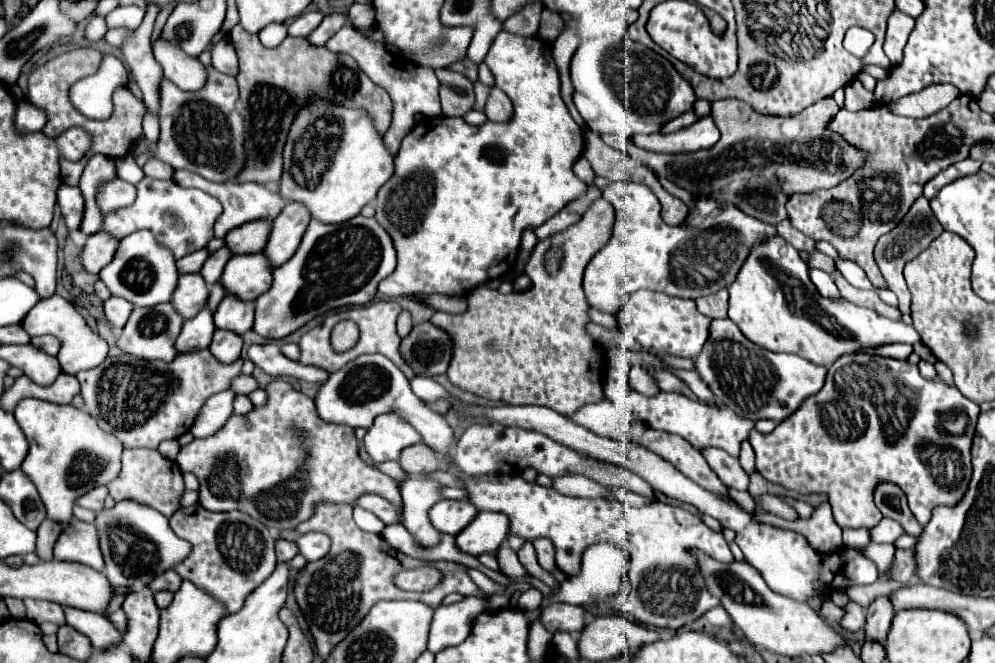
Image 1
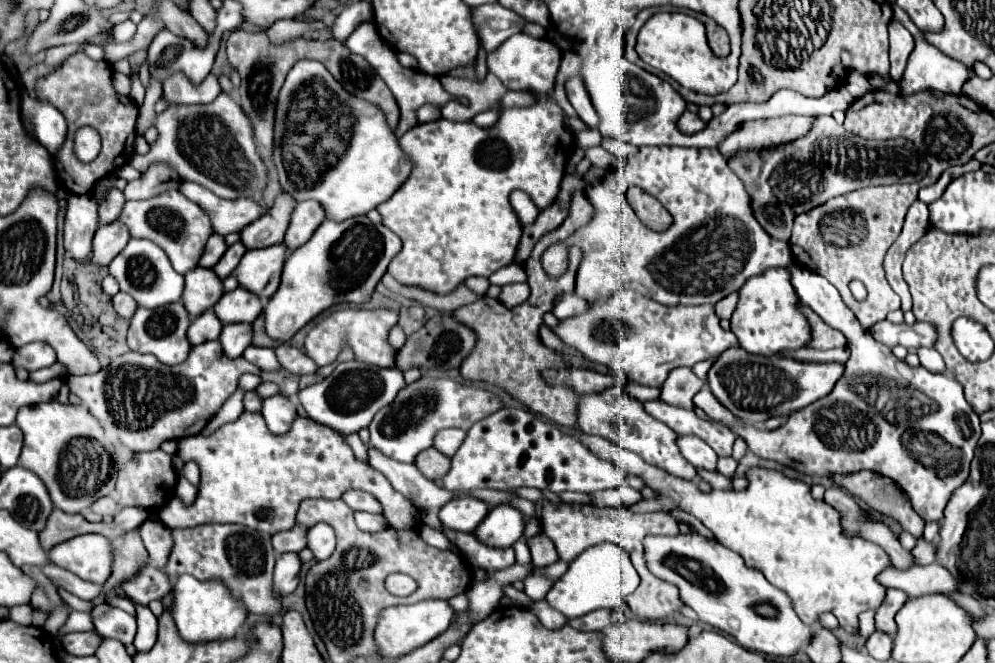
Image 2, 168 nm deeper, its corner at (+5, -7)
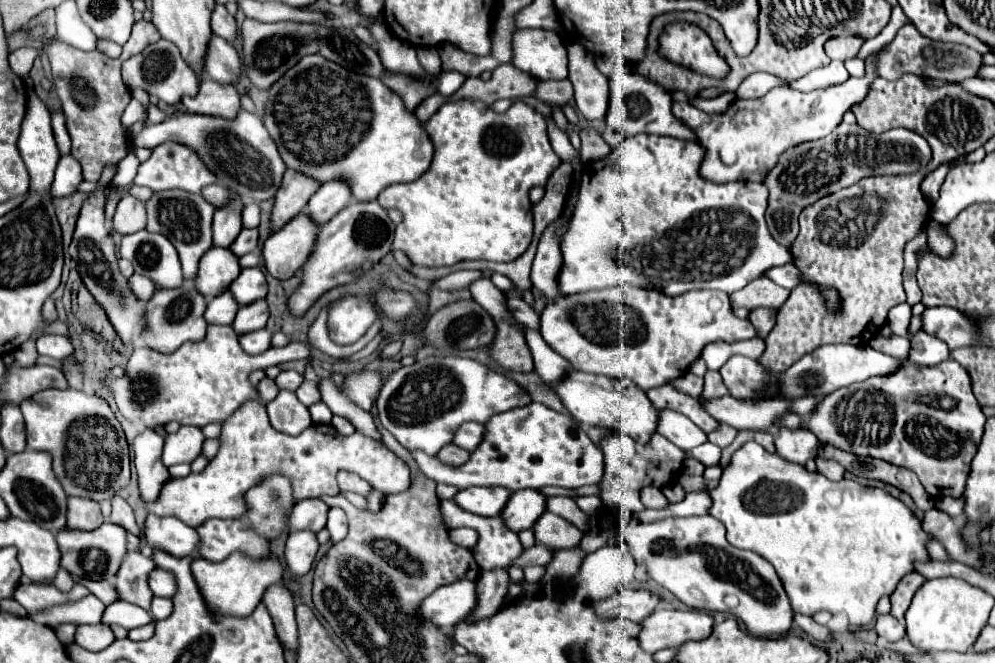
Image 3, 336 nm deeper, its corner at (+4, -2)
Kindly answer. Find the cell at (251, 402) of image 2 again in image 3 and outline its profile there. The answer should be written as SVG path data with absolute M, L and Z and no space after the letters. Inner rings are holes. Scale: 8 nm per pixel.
M265 377L265 379L261 379L259 385L257 385L257 393L259 393L259 397L261 397L263 403L269 403L269 401L273 401L273 399L277 397L279 389L277 389L277 385L275 385L273 379L267 379L267 377Z

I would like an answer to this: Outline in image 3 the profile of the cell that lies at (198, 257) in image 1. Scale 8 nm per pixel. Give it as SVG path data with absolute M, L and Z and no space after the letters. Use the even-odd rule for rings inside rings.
M239 195L227 205L215 211L213 217L213 247L229 247L241 231L243 201Z

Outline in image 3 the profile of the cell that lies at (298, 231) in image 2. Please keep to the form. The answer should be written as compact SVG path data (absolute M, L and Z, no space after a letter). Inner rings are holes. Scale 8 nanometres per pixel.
M327 181L327 185L321 185L309 199L305 213L309 213L309 217L317 221L317 225L323 225L333 215L337 215L349 201L351 191L345 181Z

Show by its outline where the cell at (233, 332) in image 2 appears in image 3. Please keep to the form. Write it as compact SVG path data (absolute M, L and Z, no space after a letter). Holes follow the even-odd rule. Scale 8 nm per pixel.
M261 299L261 301L255 301L253 305L245 305L243 309L239 309L233 321L233 329L241 337L243 333L253 333L257 329L263 329L267 319L269 319L269 307Z

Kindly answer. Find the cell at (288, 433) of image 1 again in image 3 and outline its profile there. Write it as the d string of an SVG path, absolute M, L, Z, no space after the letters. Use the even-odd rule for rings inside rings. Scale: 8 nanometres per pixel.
M245 401L243 407L239 407L231 417L227 417L219 439L221 439L221 447L219 447L217 455L209 461L209 465L197 475L191 473L185 479L169 479L163 485L159 499L155 503L149 503L151 513L155 513L159 517L169 517L169 515L177 517L189 527L197 527L211 517L241 519L247 513L247 503L243 501L243 493L247 493L247 489L259 485L259 481L271 477L273 473L279 473L291 481L295 503L299 503L303 499L311 499L311 497L321 497L321 495L337 495L339 493L339 487L337 487L337 473L339 471L357 473L373 489L377 489L383 497L387 497L391 493L403 493L411 485L409 467L393 451L389 451L385 445L381 445L381 443L377 443L377 441L373 441L357 431L353 435L345 437L345 435L337 433L337 429L331 425L309 425L309 429L305 429L297 437L279 433L279 431L271 429L265 405L261 405L257 401Z

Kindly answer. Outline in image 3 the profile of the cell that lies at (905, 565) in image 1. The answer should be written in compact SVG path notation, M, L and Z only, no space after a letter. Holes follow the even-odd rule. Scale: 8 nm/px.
M929 509L929 511L925 511L925 517L923 517L921 525L937 541L941 541L941 545L945 547L945 551L951 559L961 561L965 565L979 565L977 551L975 549L967 551L967 547L961 539L961 529L955 527L955 521L949 515L945 515L939 509Z

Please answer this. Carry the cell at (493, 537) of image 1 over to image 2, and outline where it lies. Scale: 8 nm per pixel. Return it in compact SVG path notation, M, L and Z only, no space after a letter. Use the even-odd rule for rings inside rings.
M500 504L488 512L488 518L482 520L474 534L482 542L488 542L488 546L506 548L522 538L524 526L526 526L524 514L518 508L510 504Z

